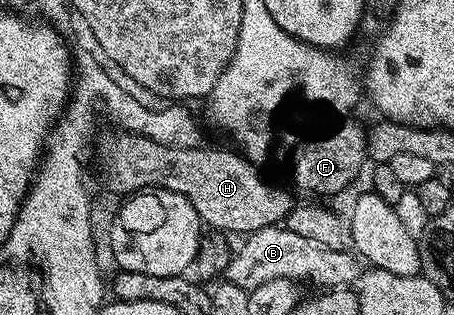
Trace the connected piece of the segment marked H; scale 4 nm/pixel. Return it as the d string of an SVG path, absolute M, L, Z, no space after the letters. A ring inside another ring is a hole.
M112 129L94 141L96 169L112 193L131 195L145 187L180 193L190 199L194 211L209 230L223 231L228 235L256 233L259 229L283 222L294 208L294 200L286 190L271 185L256 170L259 168L253 162L231 148L173 147L149 141L138 133Z

